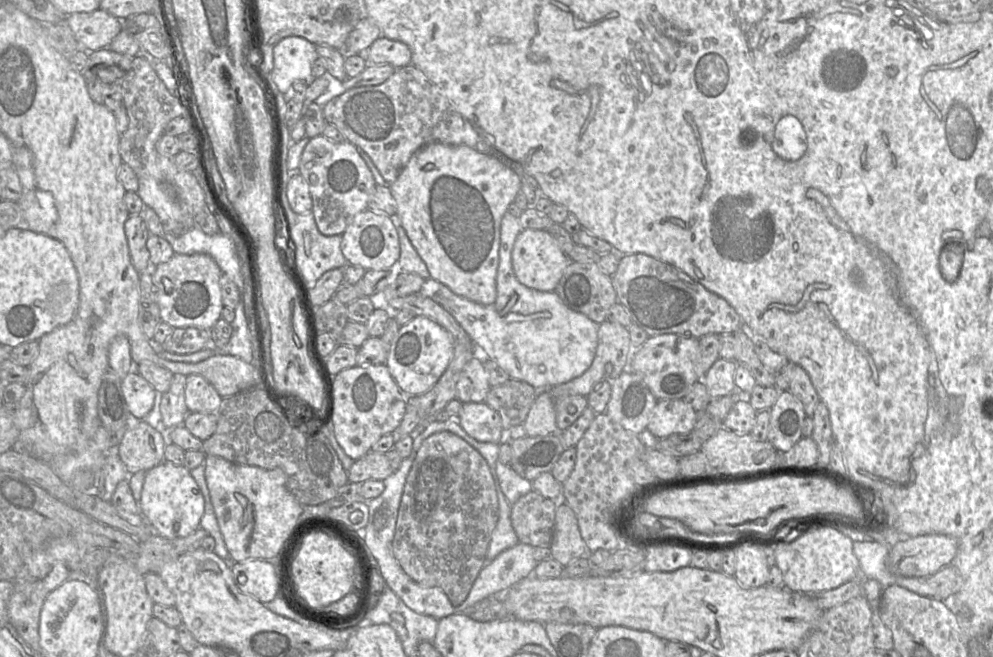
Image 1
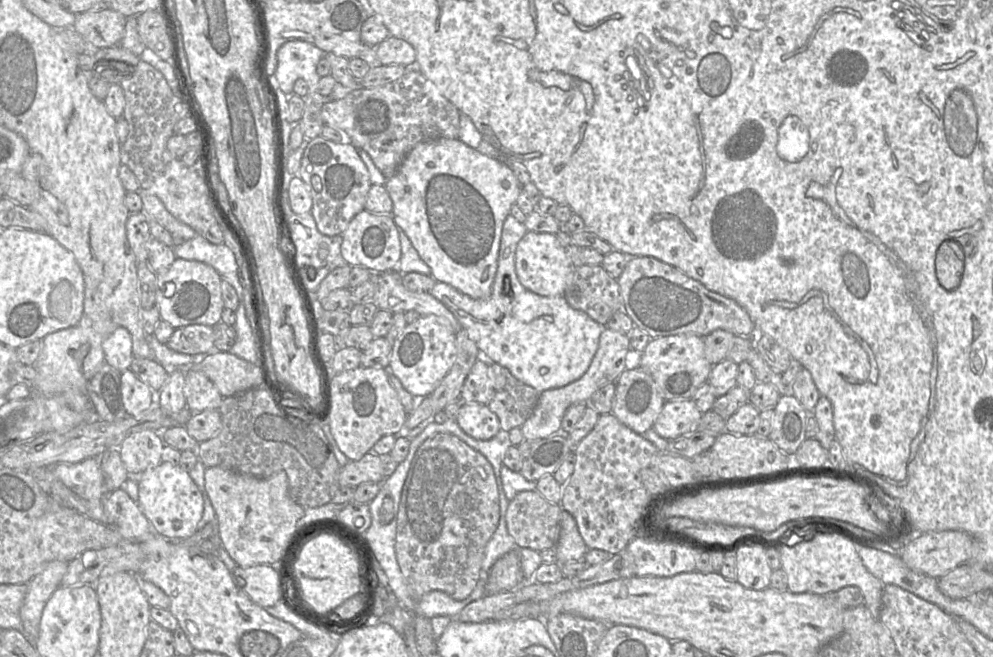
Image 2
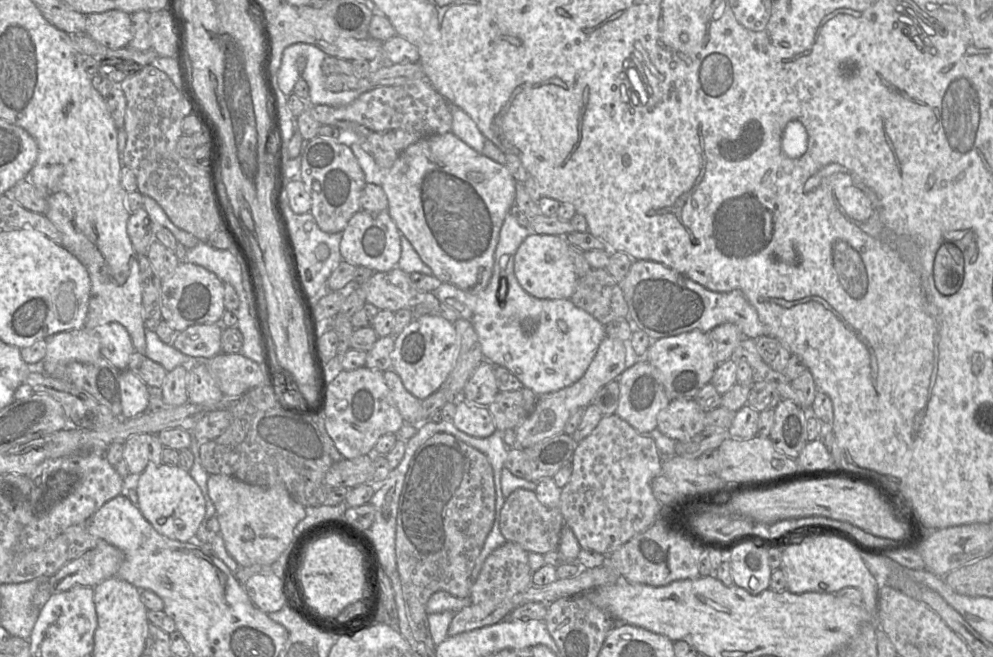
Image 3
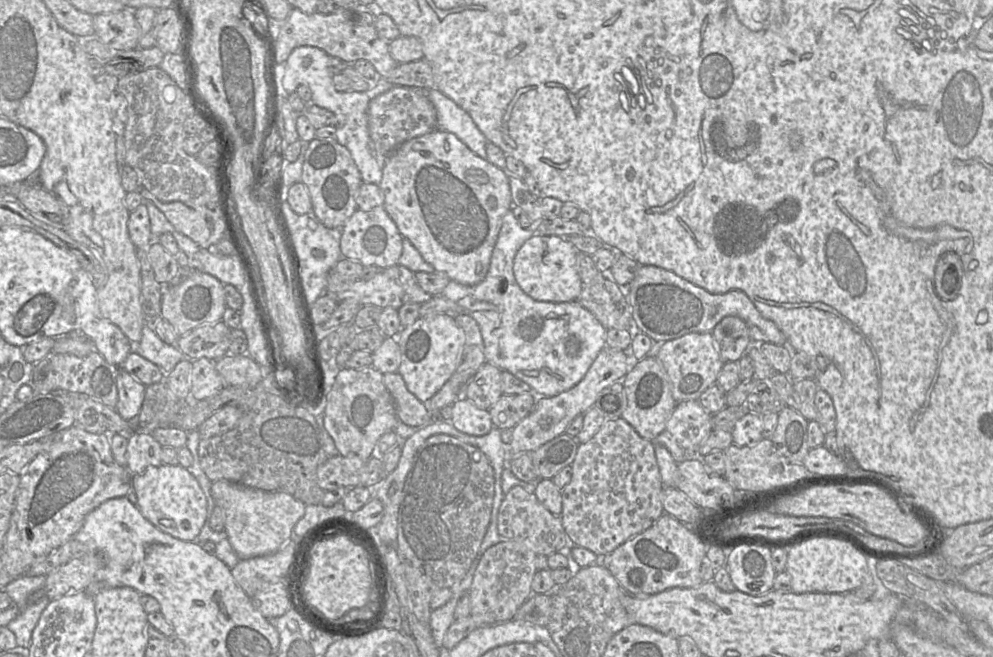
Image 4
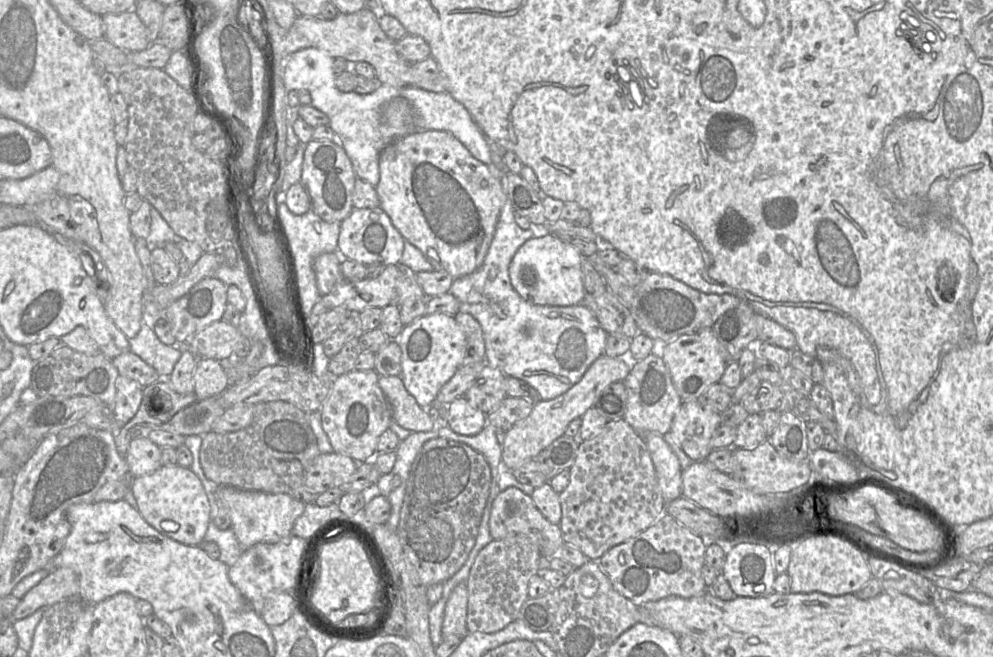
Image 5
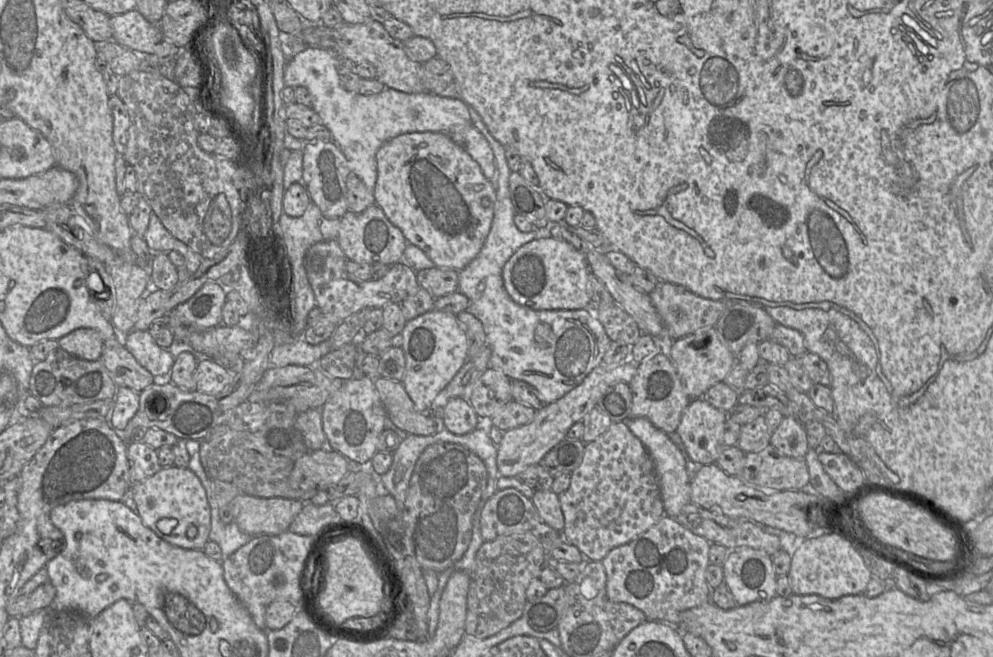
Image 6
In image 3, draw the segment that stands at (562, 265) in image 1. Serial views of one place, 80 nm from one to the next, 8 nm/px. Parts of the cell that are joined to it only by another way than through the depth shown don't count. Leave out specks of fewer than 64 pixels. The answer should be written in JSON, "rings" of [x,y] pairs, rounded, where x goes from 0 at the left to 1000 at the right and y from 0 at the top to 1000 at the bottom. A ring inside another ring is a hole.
{"rings":[[[534,355],[518,391],[518,416],[522,431],[535,451],[543,455],[573,455],[581,428],[572,367],[562,358]]]}

